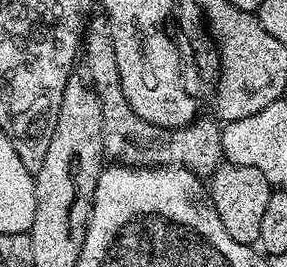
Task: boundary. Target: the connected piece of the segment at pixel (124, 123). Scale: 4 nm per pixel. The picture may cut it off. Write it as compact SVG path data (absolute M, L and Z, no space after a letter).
M92 19L85 29L83 48L87 52L86 75L95 85L103 111L103 150L112 161L133 168L188 168L194 176L210 178L224 163L223 134L218 119L202 120L196 118L185 128L162 128L145 122L133 114L133 106L121 90L121 78L117 70L117 54L113 50L111 27L106 19Z

